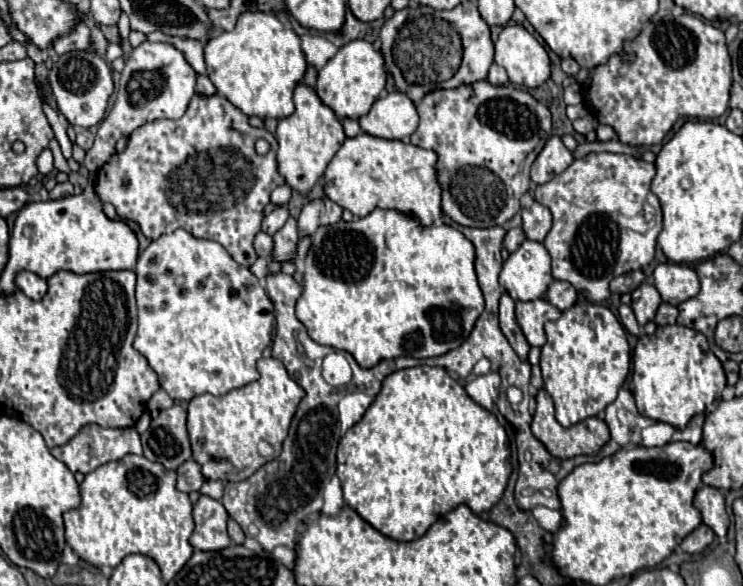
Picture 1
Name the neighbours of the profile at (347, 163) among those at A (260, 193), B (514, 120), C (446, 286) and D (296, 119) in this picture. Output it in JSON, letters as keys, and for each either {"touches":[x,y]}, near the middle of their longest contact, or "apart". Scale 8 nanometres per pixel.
{"A":"apart","B":{"touches":[437,172]},"C":{"touches":[399,211]},"D":{"touches":[333,156]}}

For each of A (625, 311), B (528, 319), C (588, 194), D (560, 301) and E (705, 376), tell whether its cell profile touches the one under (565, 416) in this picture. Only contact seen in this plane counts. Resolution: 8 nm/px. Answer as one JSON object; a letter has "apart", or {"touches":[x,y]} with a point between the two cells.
{"A":{"touches":[620,321]},"B":{"touches":[544,329]},"C":{"touches":[596,302]},"D":{"touches":[569,307]},"E":{"touches":[631,361]}}

